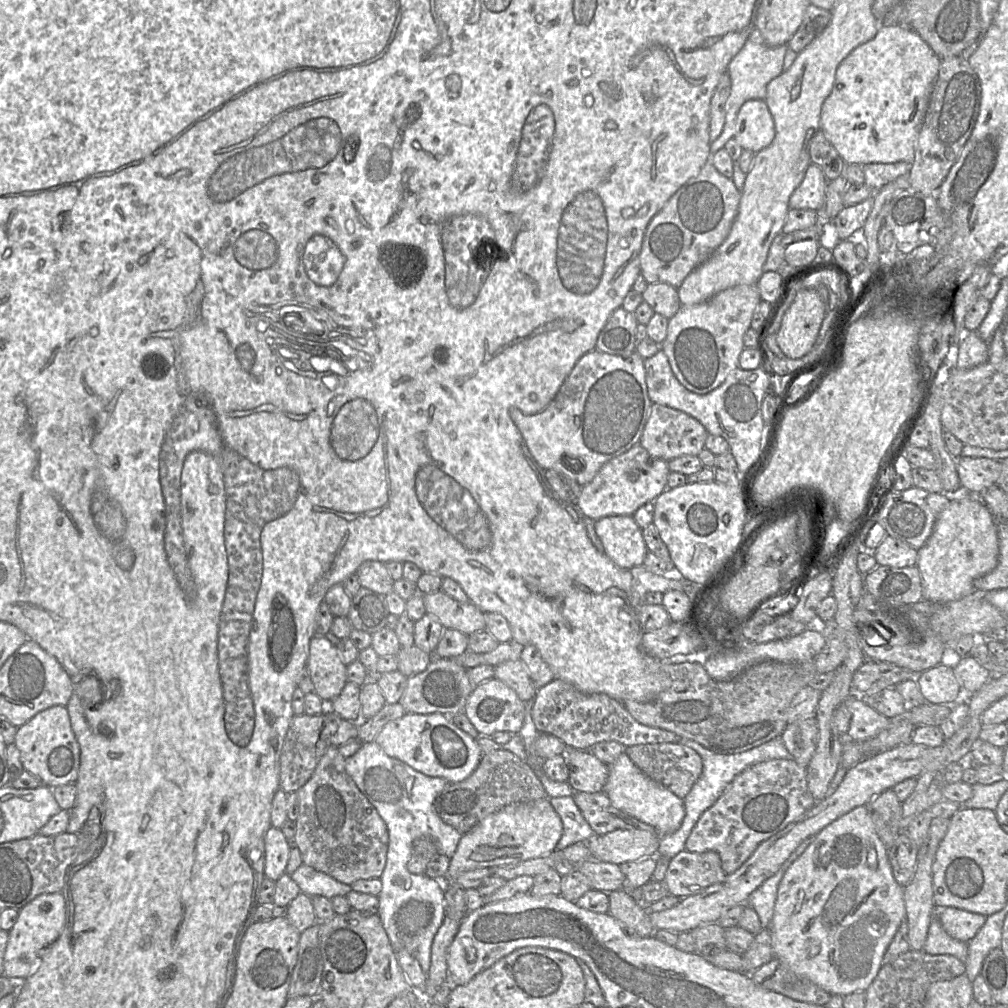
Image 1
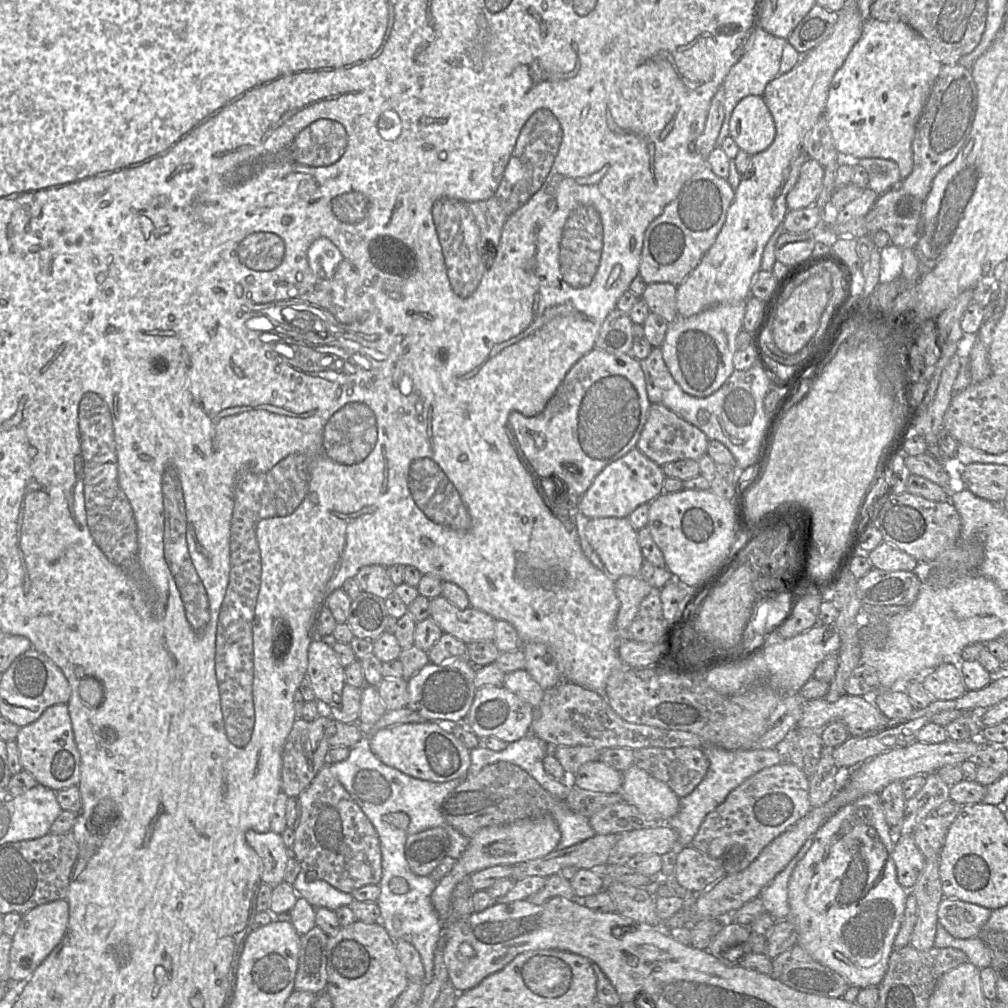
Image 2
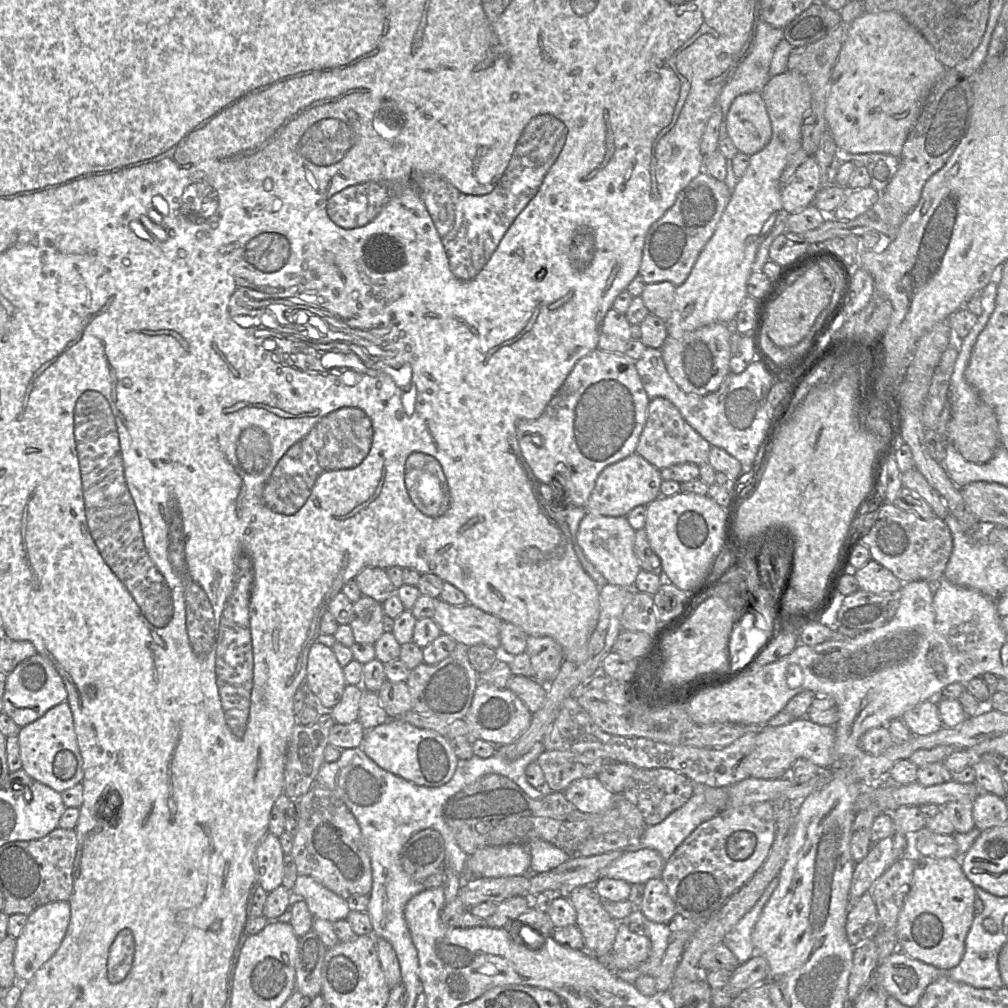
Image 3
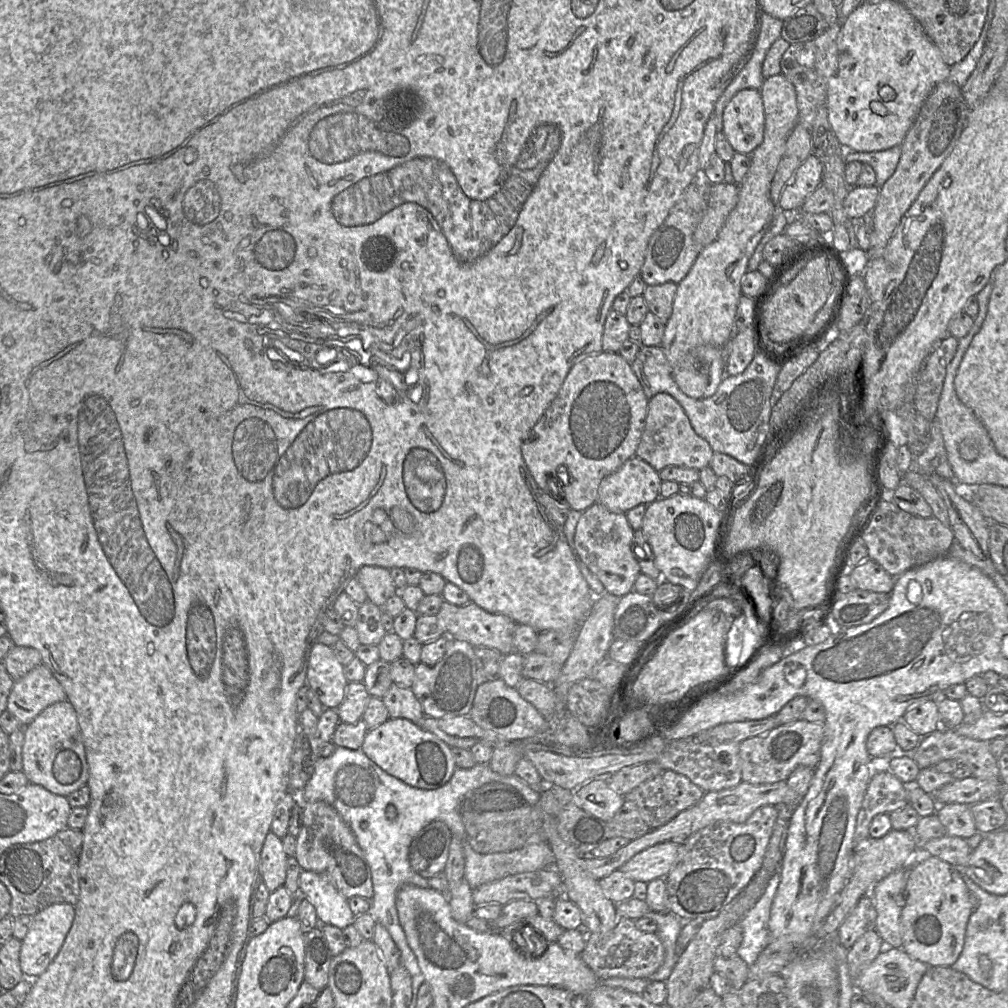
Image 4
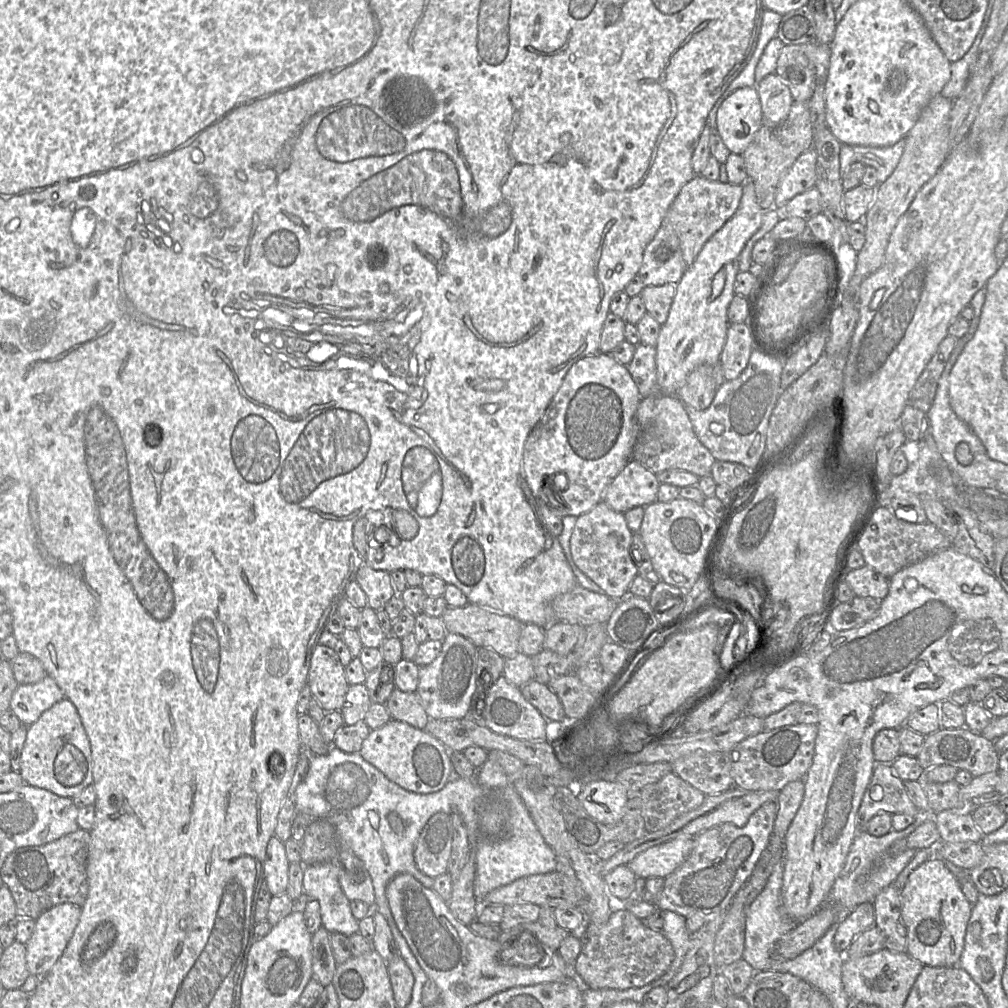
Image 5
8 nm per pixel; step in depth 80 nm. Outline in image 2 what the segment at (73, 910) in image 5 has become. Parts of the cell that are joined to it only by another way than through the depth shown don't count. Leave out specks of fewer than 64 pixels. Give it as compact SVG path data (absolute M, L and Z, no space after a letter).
M56 900L39 905L24 915L12 937L10 949L9 979L11 983L26 982L37 967L48 957L63 939L69 920L69 905L63 900Z

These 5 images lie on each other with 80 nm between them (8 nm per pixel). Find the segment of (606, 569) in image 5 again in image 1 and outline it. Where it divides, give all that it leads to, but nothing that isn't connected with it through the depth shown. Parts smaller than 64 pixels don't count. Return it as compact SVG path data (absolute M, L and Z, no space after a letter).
M613 515L595 521L595 532L599 537L604 554L619 568L630 570L643 565L647 553L642 530L631 515Z

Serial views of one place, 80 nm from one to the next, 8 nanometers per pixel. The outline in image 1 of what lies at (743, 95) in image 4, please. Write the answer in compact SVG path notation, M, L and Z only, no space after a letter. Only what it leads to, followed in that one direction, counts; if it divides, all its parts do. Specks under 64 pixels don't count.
M751 99L740 108L735 123L735 140L744 150L757 153L775 138L775 122L765 100Z

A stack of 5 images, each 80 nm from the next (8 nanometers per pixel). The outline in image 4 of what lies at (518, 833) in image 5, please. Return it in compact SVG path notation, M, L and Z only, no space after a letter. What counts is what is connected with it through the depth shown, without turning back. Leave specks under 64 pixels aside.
M466 834L466 838L462 840L464 878L472 890L509 875L554 868L555 857L546 841L528 844L512 851L480 854L472 849L467 839Z

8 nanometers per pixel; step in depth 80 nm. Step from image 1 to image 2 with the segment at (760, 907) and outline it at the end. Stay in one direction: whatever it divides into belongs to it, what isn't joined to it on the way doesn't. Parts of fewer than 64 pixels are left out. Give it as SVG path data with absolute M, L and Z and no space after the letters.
M813 837L807 839L797 854L789 861L785 868L760 892L759 897L763 902L765 912L773 921L786 920L789 914L788 881L798 861L805 855L813 843Z

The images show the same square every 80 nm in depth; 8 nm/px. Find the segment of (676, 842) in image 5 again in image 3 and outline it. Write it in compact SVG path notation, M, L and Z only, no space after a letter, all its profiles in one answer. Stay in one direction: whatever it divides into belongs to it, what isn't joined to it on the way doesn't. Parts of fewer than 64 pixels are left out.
M632 846L603 869L601 877L623 880L630 885L644 885L648 880L660 877L665 864L656 850Z

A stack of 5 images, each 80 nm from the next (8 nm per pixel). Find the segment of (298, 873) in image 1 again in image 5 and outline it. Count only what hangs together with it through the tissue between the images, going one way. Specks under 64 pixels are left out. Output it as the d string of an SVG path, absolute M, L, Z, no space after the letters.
M321 863L304 866L303 891L319 902L322 926L331 934L339 932L347 937L359 932L359 920L350 909L335 865Z

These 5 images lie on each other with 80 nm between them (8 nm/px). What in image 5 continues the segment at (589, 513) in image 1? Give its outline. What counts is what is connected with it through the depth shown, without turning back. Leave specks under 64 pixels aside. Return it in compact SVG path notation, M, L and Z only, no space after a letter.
M631 458L608 485L602 500L613 510L625 513L657 501L659 485L655 473Z

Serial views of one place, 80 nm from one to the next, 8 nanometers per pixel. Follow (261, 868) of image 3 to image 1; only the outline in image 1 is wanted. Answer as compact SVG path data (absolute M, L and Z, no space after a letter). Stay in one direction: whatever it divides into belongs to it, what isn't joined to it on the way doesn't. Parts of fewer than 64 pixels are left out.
M271 826L265 834L264 847L264 877L276 882L286 872L291 842L286 839L281 829Z

